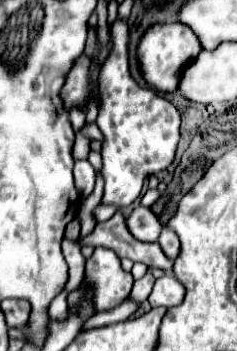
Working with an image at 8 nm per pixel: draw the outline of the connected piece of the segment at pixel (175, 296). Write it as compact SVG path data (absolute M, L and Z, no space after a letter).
M162 276L156 280L154 288L152 288L152 294L148 296L148 302L152 308L158 308L158 306L166 306L166 308L172 308L172 306L178 306L182 304L184 300L184 286L180 284L178 278L174 276Z

